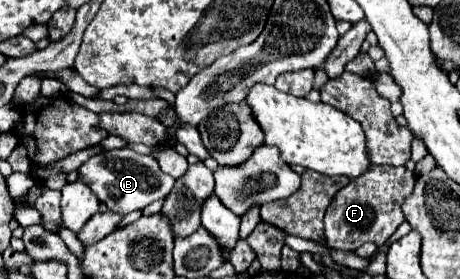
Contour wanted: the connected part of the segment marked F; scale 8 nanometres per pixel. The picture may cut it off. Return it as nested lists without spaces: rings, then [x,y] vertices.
[[[371,165],[359,179],[353,179],[345,185],[325,213],[325,243],[331,249],[353,251],[359,245],[373,241],[383,245],[401,225],[403,201],[411,195],[415,187],[415,175],[405,167],[393,165]]]

